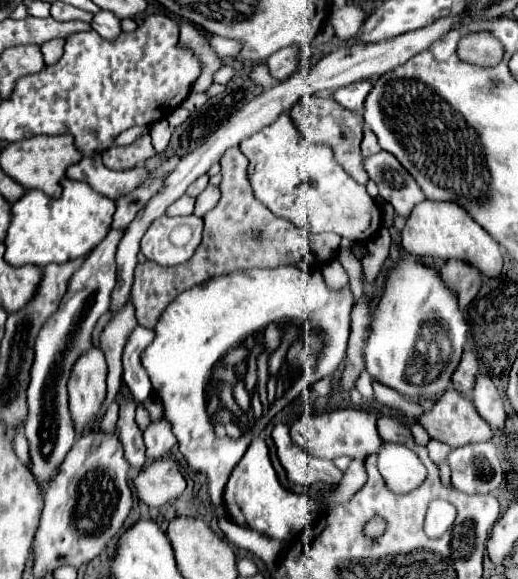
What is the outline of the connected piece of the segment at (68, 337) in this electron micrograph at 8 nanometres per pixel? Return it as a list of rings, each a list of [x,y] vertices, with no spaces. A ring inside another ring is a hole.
[[[109,230],[109,236],[105,236],[105,240],[85,260],[85,264],[73,274],[59,310],[47,320],[35,340],[37,362],[30,372],[27,390],[29,414],[25,420],[25,434],[31,444],[31,472],[37,480],[47,480],[75,442],[77,432],[73,430],[73,418],[69,416],[65,384],[77,356],[91,346],[91,332],[97,320],[109,308],[109,294],[115,286],[115,252],[123,234],[125,230]]]

